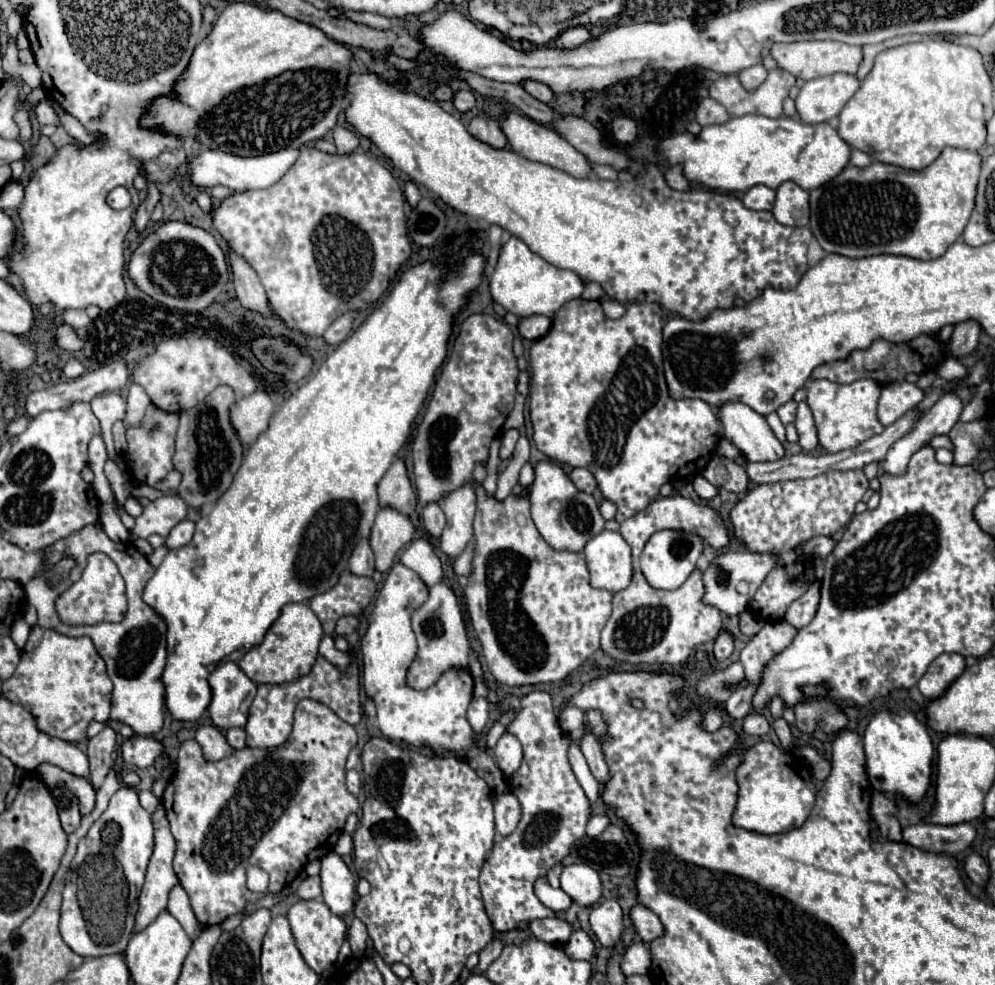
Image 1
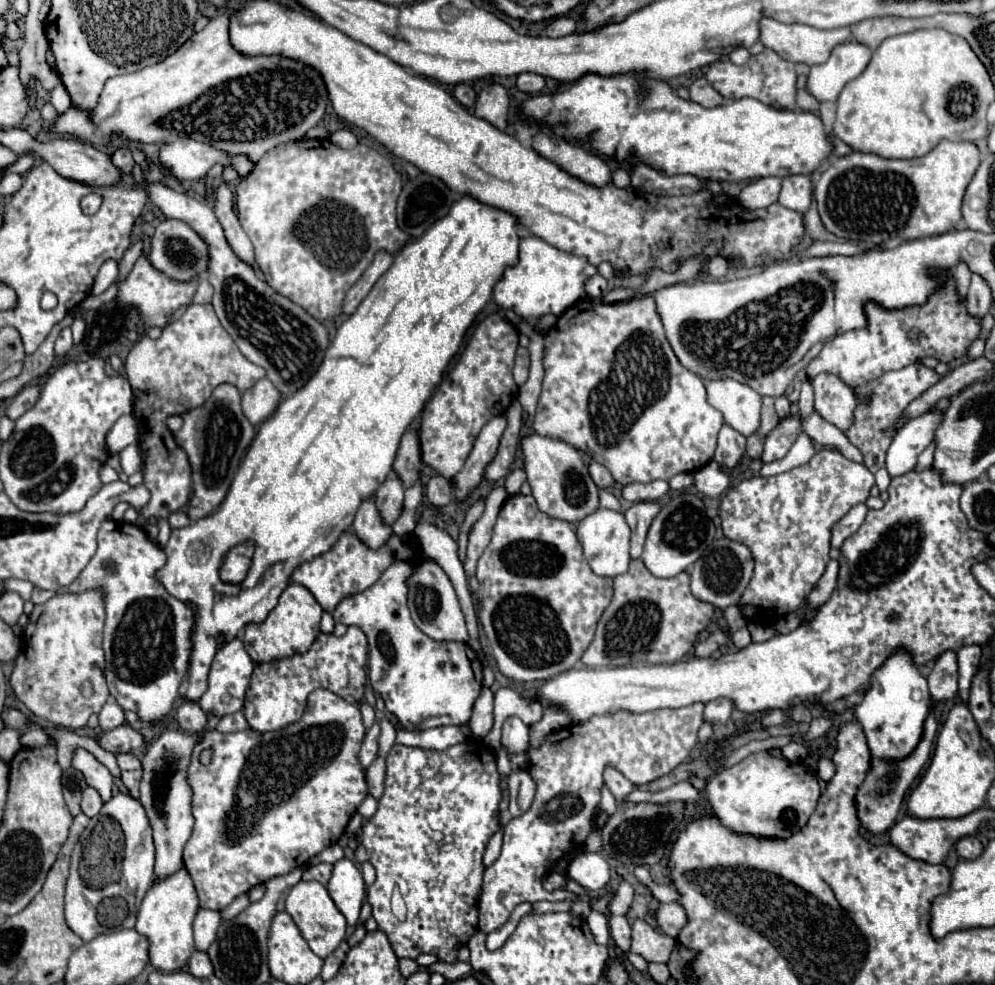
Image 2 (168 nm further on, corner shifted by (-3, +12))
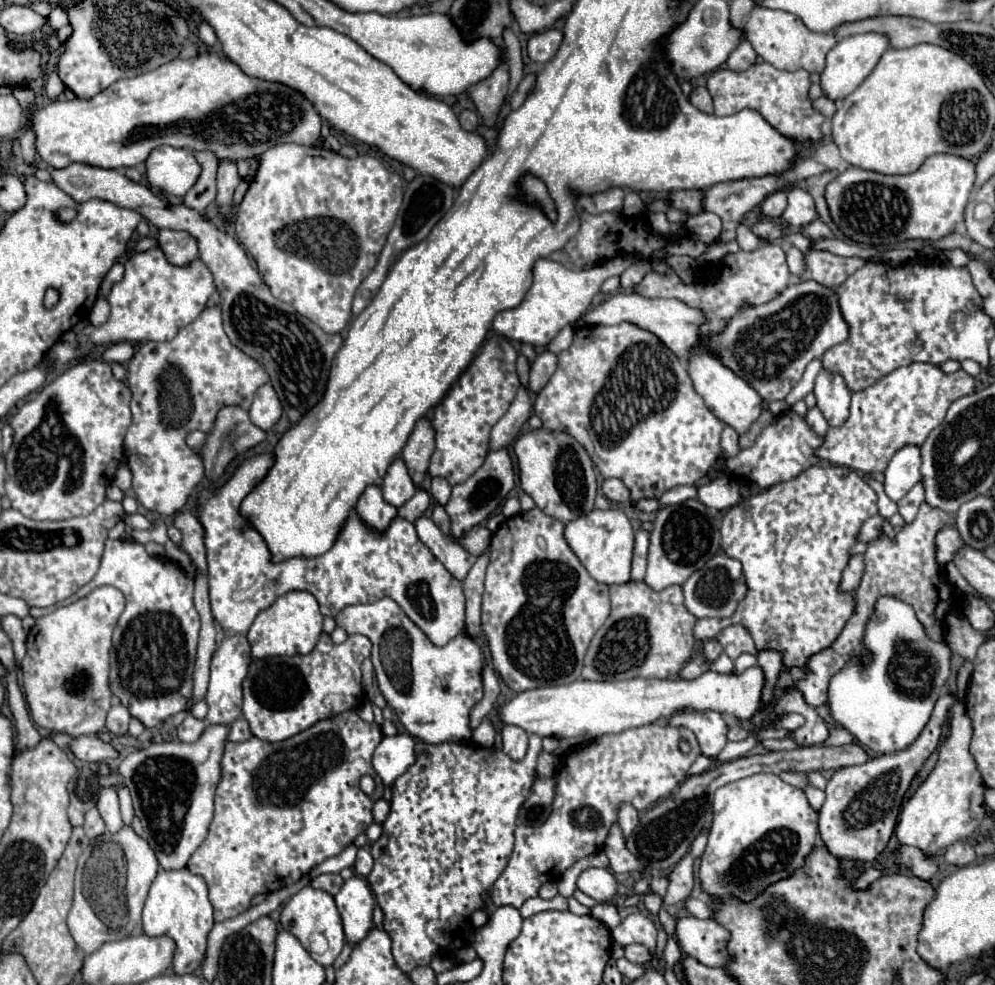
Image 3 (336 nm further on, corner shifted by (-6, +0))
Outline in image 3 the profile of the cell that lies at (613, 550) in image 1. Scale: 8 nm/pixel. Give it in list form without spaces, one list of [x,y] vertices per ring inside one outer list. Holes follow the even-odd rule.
[[[593,509],[587,515],[581,515],[569,523],[565,523],[565,541],[589,575],[605,585],[627,583],[631,571],[631,555],[633,555],[633,527],[627,515],[619,509]]]

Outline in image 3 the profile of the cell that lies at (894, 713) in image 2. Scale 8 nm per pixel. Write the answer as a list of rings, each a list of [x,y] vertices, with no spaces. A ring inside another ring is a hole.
[[[883,595],[875,601],[875,611],[865,625],[863,649],[869,653],[869,661],[863,663],[861,657],[851,657],[841,671],[837,671],[829,681],[829,713],[845,727],[859,743],[877,753],[893,753],[907,749],[923,731],[931,717],[933,705],[943,693],[951,675],[951,649],[945,641],[933,641],[925,633],[925,627],[915,615],[915,609],[905,601]]]

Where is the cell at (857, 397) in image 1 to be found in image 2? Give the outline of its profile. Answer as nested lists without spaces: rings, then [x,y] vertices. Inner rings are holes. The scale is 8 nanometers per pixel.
[[[820,373],[812,379],[814,409],[840,431],[848,431],[854,423],[854,411],[860,399],[856,391],[832,373]]]

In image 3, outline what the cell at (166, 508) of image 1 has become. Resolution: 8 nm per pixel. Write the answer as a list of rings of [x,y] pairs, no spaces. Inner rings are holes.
[[[221,303],[207,307],[191,325],[183,327],[171,341],[143,343],[129,361],[127,383],[133,393],[133,399],[131,399],[133,423],[123,443],[125,465],[133,475],[133,491],[137,495],[137,501],[145,509],[157,511],[163,517],[175,515],[185,505],[195,485],[203,479],[203,471],[205,471],[201,455],[185,443],[185,437],[197,429],[209,433],[215,425],[215,417],[221,407],[239,405],[243,409],[249,409],[255,391],[267,381],[269,381],[267,371],[253,357],[237,349],[225,335],[223,319],[221,319]]]

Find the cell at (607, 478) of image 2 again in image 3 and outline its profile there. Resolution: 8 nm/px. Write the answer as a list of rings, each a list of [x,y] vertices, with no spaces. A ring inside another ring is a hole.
[[[607,479],[601,489],[603,489],[603,495],[609,501],[615,501],[615,503],[631,503],[629,489],[625,487],[625,483],[621,479]]]

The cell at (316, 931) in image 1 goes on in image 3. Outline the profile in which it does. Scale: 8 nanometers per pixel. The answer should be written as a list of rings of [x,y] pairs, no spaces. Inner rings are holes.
[[[303,887],[299,893],[295,893],[285,905],[283,905],[283,911],[281,911],[281,925],[285,931],[289,931],[291,935],[295,935],[301,945],[309,951],[311,949],[311,935],[313,933],[321,933],[325,939],[327,939],[327,949],[323,953],[311,953],[311,957],[321,963],[323,967],[325,965],[331,965],[341,949],[343,949],[343,943],[345,943],[345,935],[343,935],[343,925],[341,925],[341,917],[337,907],[335,907],[335,899],[333,895],[321,891],[321,889],[313,889],[313,887]]]

